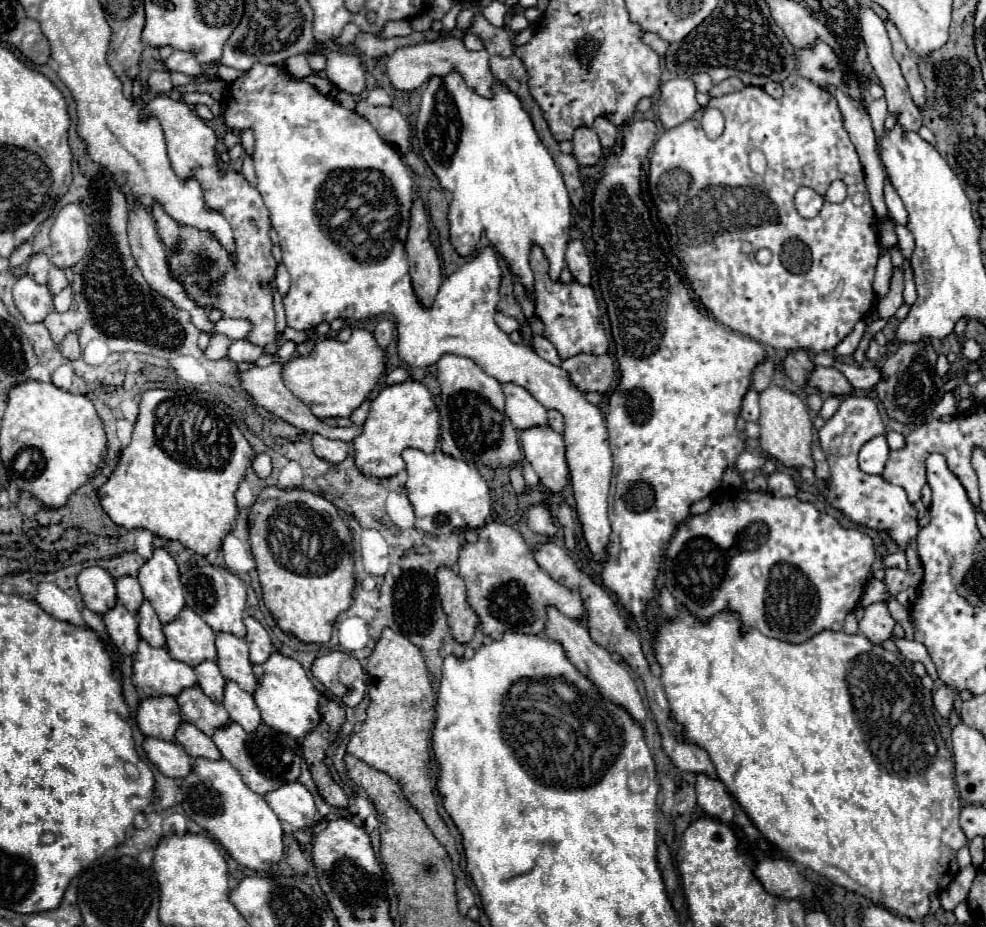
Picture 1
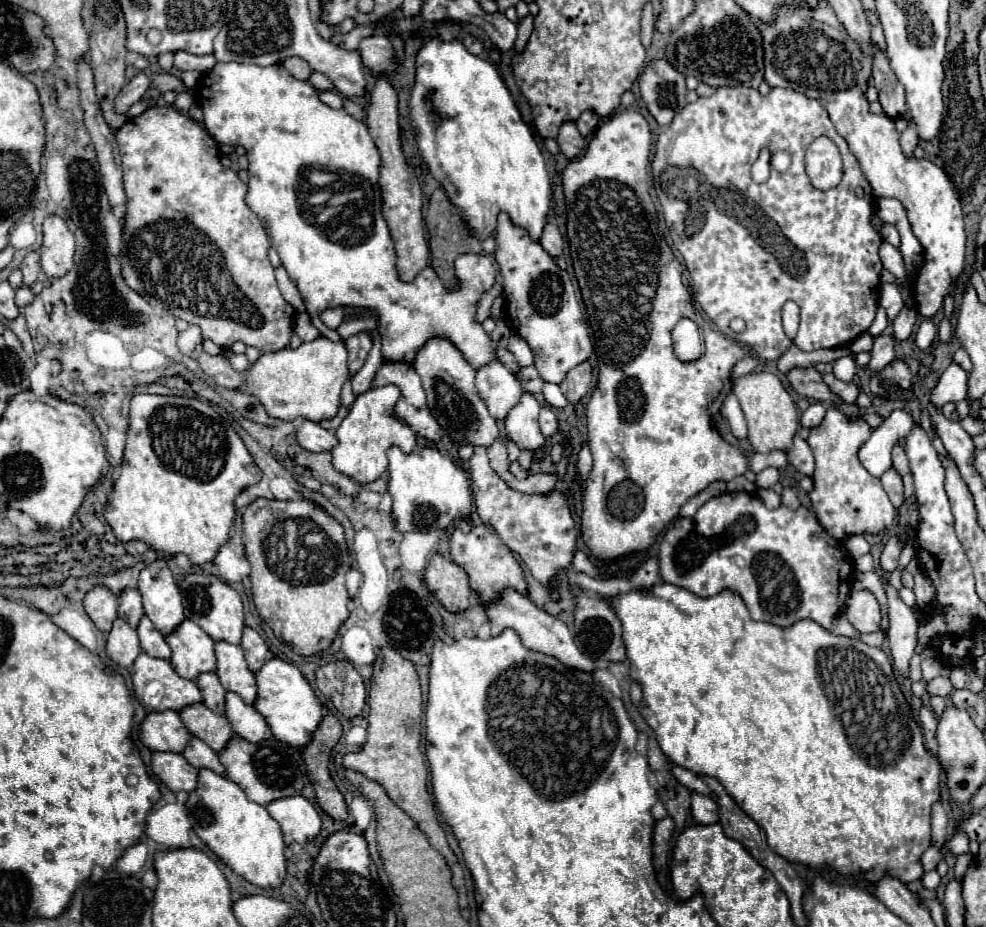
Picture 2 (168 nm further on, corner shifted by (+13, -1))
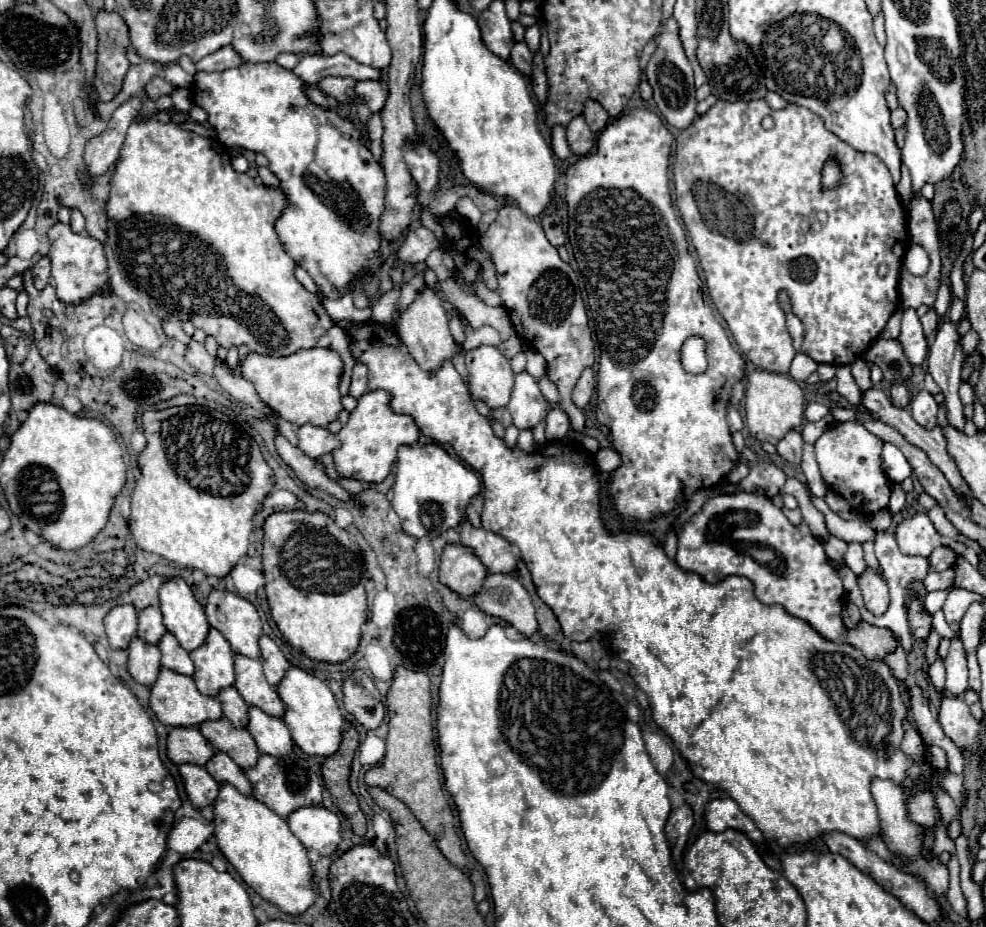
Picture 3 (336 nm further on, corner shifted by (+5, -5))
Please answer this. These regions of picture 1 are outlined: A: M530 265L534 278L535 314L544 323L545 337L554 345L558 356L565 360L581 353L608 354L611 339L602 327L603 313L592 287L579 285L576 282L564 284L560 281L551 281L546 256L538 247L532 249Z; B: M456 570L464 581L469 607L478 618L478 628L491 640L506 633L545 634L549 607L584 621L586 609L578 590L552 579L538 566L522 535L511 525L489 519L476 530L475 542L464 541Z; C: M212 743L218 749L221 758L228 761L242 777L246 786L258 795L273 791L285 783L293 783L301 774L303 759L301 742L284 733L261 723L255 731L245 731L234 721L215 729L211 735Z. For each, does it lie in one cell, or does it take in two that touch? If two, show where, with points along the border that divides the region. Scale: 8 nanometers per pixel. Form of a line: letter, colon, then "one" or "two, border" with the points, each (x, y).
A: one
B: one
C: one

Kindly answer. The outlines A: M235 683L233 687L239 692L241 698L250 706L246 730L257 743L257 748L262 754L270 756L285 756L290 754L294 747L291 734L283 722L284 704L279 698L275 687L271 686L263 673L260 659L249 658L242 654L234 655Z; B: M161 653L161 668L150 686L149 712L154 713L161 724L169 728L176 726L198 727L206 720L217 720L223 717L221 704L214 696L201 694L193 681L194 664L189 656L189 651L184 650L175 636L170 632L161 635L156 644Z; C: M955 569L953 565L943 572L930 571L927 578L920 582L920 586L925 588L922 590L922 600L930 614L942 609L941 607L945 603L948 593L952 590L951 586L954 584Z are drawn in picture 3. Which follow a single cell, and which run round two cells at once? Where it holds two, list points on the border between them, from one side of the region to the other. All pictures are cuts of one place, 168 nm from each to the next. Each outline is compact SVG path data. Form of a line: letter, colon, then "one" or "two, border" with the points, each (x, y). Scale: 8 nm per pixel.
A: two, border (250, 706), (255, 705), (270, 715), (281, 717)
B: two, border (162, 667), (168, 667), (173, 671), (191, 676)
C: two, border (951, 588), (937, 589), (923, 594)

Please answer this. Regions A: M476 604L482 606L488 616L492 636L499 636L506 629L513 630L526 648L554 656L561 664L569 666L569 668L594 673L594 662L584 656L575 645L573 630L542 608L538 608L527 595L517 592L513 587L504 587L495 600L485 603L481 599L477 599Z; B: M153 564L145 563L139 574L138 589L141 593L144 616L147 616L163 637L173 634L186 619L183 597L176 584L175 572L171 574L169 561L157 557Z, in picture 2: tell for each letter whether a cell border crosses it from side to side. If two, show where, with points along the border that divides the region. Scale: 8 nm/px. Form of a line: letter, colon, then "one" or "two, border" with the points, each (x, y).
A: one
B: one

